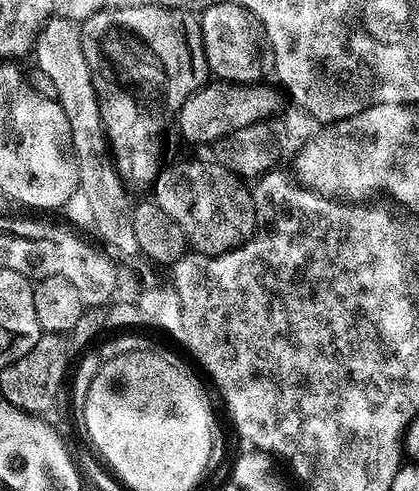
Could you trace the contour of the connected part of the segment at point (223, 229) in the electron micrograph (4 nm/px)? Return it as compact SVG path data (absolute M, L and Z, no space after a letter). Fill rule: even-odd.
M188 159L185 163L172 163L169 167L167 164L154 180L154 202L162 209L162 213L166 213L166 217L170 217L170 221L174 221L174 225L178 225L178 229L182 229L188 239L189 248L201 255L220 255L223 251L240 247L250 238L256 227L249 184L218 161L211 162L207 163L204 159Z

